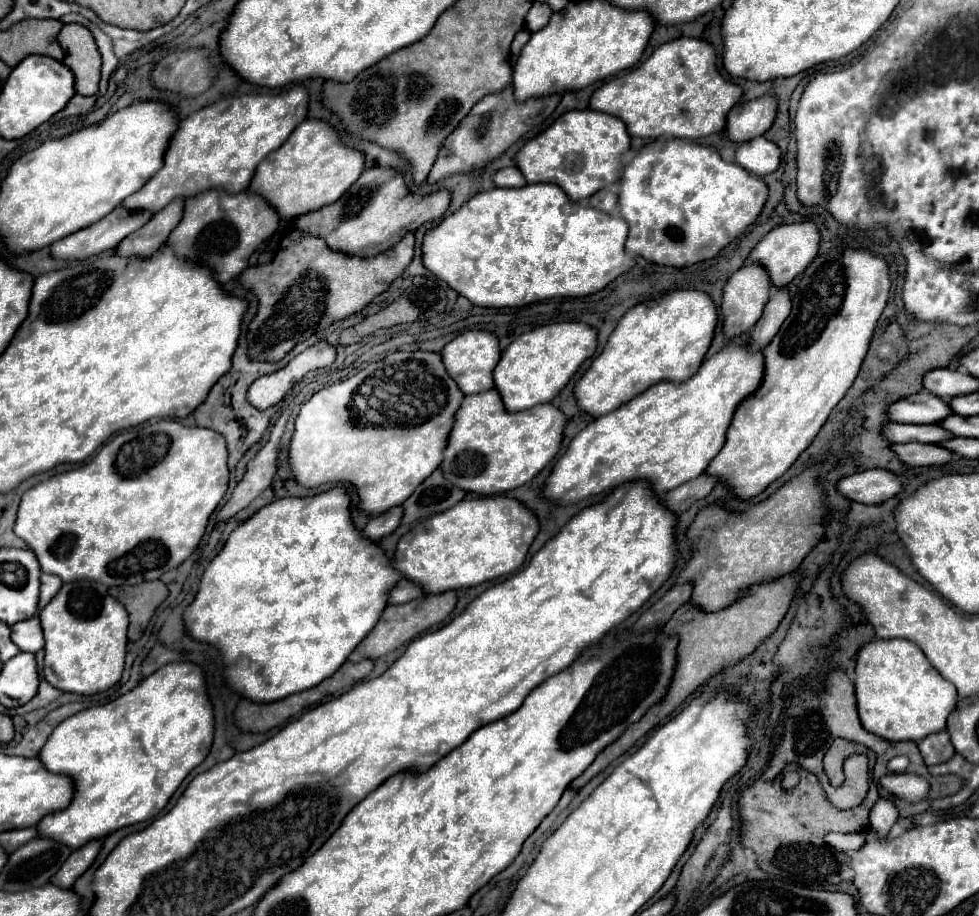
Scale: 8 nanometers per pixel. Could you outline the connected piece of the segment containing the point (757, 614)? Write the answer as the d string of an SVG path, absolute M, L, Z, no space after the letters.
M786 575L780 577L778 581L770 581L766 585L752 585L752 589L742 595L740 601L736 601L734 605L716 611L716 613L704 613L698 607L694 607L692 603L682 605L672 619L662 627L664 635L676 635L678 637L678 647L676 647L676 667L674 667L674 675L672 681L668 685L666 697L652 705L644 717L626 727L626 731L614 741L610 743L606 749L602 749L598 753L598 757L592 761L592 765L570 783L570 789L580 789L584 787L592 777L596 777L602 769L606 769L616 757L620 757L622 753L626 753L640 737L644 737L652 727L656 727L664 717L668 717L688 695L692 695L700 685L708 683L714 675L722 673L726 667L740 663L744 657L748 657L758 645L762 645L762 641L766 641L778 627L778 623L782 621L784 613L790 607L790 601L794 597L798 585L798 577L796 575Z

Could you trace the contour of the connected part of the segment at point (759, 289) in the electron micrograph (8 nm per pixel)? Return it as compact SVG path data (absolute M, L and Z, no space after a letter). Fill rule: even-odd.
M744 265L740 267L728 281L728 285L724 287L724 301L722 301L722 331L726 339L736 339L744 333L748 333L756 321L760 319L764 305L768 303L770 297L770 279L768 273L764 269L760 269L760 265Z

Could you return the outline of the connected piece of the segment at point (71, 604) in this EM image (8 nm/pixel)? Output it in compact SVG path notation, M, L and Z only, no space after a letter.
M64 583L54 595L54 601L40 611L40 621L46 639L44 677L50 685L62 691L90 695L106 691L120 681L128 643L128 613L118 599L108 595L102 583Z

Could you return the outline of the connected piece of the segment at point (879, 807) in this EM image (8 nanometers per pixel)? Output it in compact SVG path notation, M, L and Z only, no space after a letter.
M880 797L870 811L870 827L878 833L878 837L886 837L896 819L898 819L898 809L894 805L894 799Z

